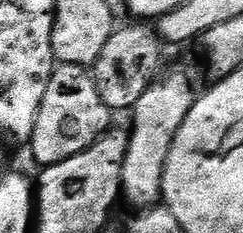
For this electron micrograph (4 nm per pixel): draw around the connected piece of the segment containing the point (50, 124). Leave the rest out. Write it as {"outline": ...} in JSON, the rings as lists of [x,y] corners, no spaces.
{"outline":[[[58,64],[48,82],[48,90],[44,90],[44,102],[40,102],[34,133],[30,135],[28,141],[35,162],[42,168],[51,168],[53,164],[59,164],[88,150],[104,133],[110,131],[112,127],[110,116],[112,117],[112,110],[106,105],[104,98],[100,98],[100,90],[94,81],[93,71],[80,64]]]}

